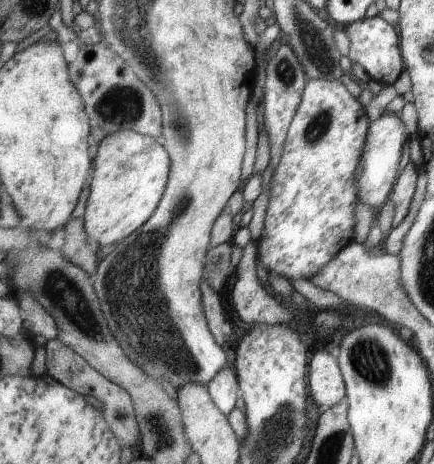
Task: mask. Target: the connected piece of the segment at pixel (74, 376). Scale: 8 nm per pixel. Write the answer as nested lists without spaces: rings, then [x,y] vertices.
[[[58,338],[48,340],[44,346],[46,349],[47,373],[53,379],[59,380],[65,387],[72,388],[73,391],[79,392],[81,395],[91,395],[99,403],[103,403],[101,411],[105,413],[105,420],[108,421],[112,431],[116,433],[117,439],[121,441],[121,447],[135,447],[135,443],[140,436],[140,429],[135,417],[132,397],[119,385],[103,377],[99,371],[95,371],[83,357],[77,355],[65,343],[61,343]]]

